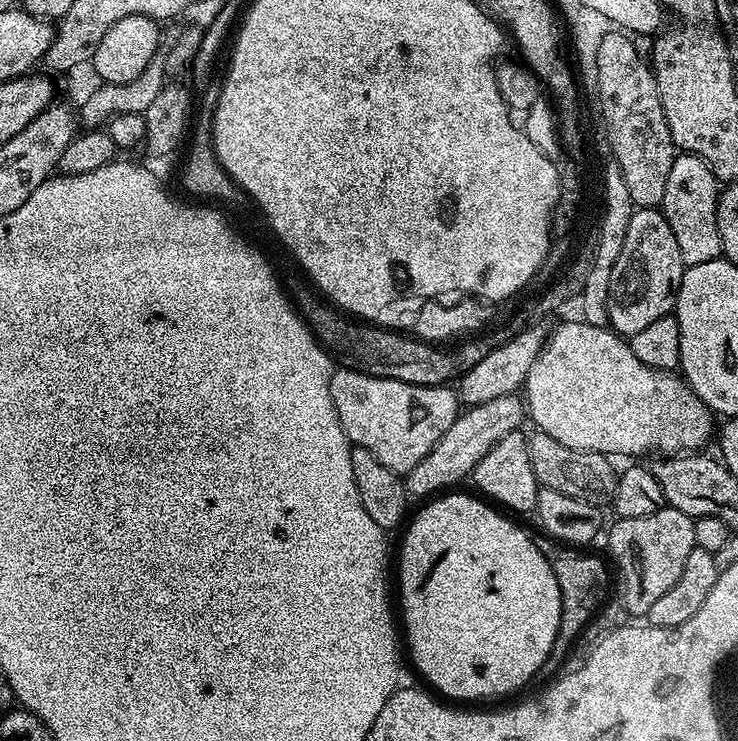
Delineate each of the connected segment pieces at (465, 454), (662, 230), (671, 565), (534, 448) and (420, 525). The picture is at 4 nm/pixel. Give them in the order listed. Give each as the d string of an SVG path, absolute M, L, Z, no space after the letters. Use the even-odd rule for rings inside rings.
M516 394L490 398L490 402L473 404L461 411L454 426L450 426L450 430L446 430L446 434L438 438L434 450L430 450L430 454L426 454L426 458L422 458L422 462L418 462L418 466L414 466L414 470L403 477L409 497L432 498L445 490L455 489L459 480L467 481L488 451L506 434L517 431L523 420L526 420L526 404Z
M636 208L629 215L626 238L610 274L608 324L612 331L630 338L650 326L650 322L669 315L675 309L685 267L682 250L678 250L678 238L674 238L674 230L670 230L663 211Z
M665 506L654 514L646 514L646 518L616 518L613 521L612 529L608 532L608 552L612 555L615 575L616 572L620 575L620 600L630 615L647 617L655 600L661 594L666 594L674 582L678 582L690 550L697 548L694 542L694 519L682 514L682 510Z
M536 430L528 436L530 466L534 466L536 482L541 488L558 490L570 494L570 498L582 498L593 502L607 501L616 493L617 469L612 469L613 461L603 452L583 452L570 446L562 446L550 434Z
M456 490L451 494L440 494L435 498L429 499L427 503L425 503L428 505L426 505L416 517L413 515L411 519L407 521L406 527L403 529L403 532L405 531L404 541L402 541L400 544L400 604L398 600L398 612L399 615L400 612L402 615L404 615L404 624L402 620L403 635L404 632L406 635L408 635L408 644L406 640L406 652L407 655L408 652L410 655L412 655L412 660L414 663L416 663L417 670L420 671L421 674L424 675L425 678L437 688L435 691L439 693L441 697L447 698L452 702L468 702L464 700L488 700L491 698L491 696L504 696L507 694L507 692L516 692L520 687L523 686L523 684L530 683L531 680L535 678L536 672L538 676L538 673L541 671L541 669L543 669L545 662L547 662L551 657L552 647L554 646L554 638L558 636L558 626L560 625L560 619L562 618L562 594L558 590L558 578L552 569L552 560L542 554L539 543L537 543L537 541L534 539L534 536L532 540L531 534L528 533L526 529L519 528L514 521L507 520L507 518L503 516L503 514L505 515L503 511L497 510L491 503L485 502L483 499L481 499L479 495L476 496L463 496L463 494L460 493L460 490Z

